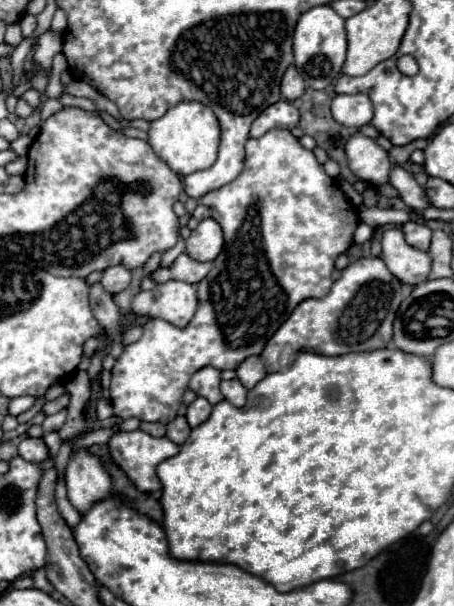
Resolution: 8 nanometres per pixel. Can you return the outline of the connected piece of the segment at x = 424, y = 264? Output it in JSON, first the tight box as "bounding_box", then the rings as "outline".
{"bounding_box":[381,229,431,285],"outline":[[[385,229],[381,235],[383,261],[389,271],[407,285],[417,285],[427,279],[431,259],[427,251],[419,251],[405,243],[401,229]]]}

